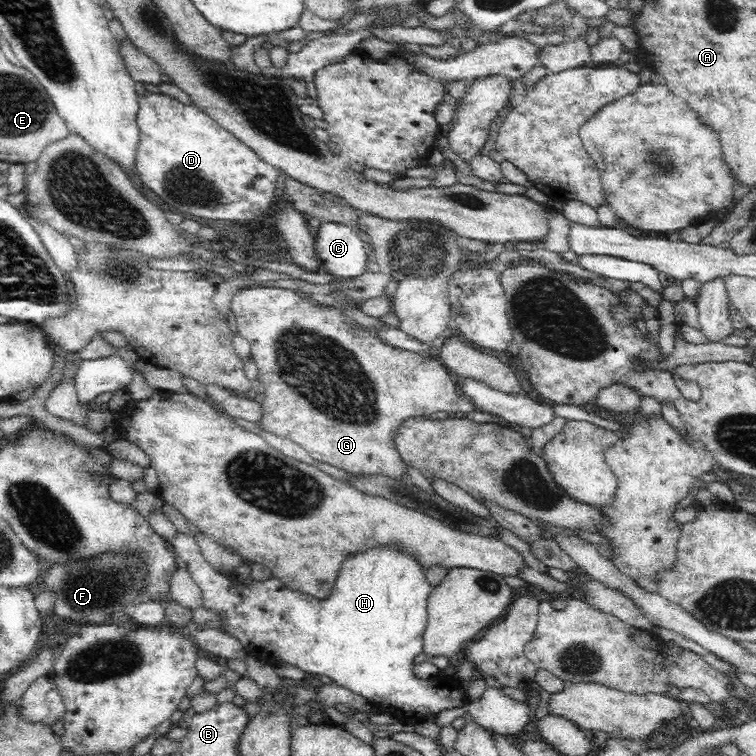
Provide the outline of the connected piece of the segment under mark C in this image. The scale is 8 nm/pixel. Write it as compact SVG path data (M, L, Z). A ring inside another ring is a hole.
M342 223L321 224L314 238L314 247L323 272L341 280L365 271L364 262L368 257L357 232L357 229Z

